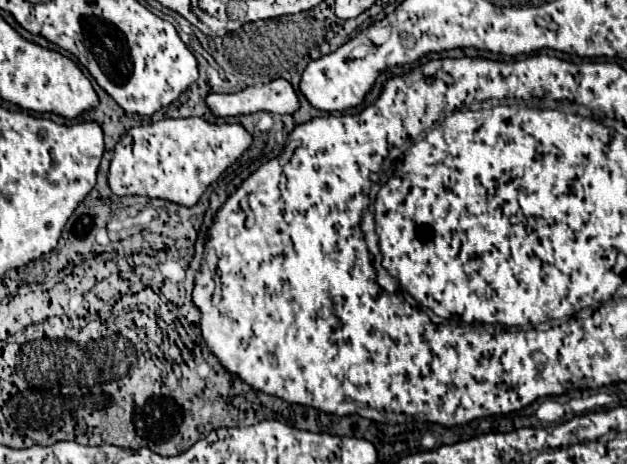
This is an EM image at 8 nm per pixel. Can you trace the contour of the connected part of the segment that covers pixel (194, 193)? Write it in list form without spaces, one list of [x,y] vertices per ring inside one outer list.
[[[199,117],[165,118],[131,128],[113,150],[109,188],[117,196],[151,196],[191,208],[251,144],[253,136],[243,126],[212,124]]]

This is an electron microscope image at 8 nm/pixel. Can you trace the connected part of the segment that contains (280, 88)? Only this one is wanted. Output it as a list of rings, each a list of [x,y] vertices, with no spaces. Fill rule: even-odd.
[[[277,78],[261,88],[249,86],[235,94],[209,94],[207,106],[215,116],[253,114],[261,110],[271,114],[293,114],[299,108],[299,96],[287,80]]]

